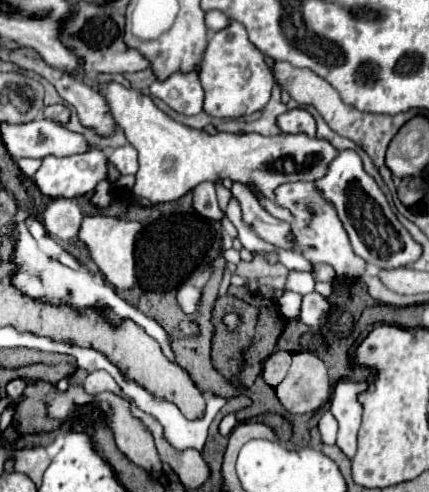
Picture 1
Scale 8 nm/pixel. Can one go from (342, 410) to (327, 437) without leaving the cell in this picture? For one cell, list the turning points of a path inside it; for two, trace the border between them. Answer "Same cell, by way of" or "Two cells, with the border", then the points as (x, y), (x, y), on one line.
Two cells, with the border (327, 408), (330, 410), (330, 413), (334, 415), (339, 425), (336, 444)

